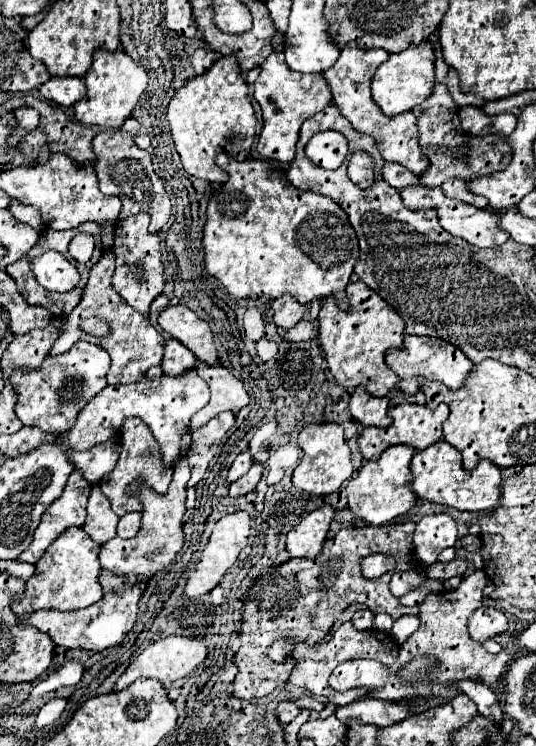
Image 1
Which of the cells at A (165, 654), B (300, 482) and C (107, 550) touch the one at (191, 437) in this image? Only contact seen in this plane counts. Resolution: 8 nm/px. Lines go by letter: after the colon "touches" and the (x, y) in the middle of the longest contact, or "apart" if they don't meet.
A: apart
B: apart
C: touches (190, 466)

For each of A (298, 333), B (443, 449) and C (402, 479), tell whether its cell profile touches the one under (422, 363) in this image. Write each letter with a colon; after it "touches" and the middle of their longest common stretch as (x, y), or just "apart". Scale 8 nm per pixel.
A: apart
B: apart
C: apart

